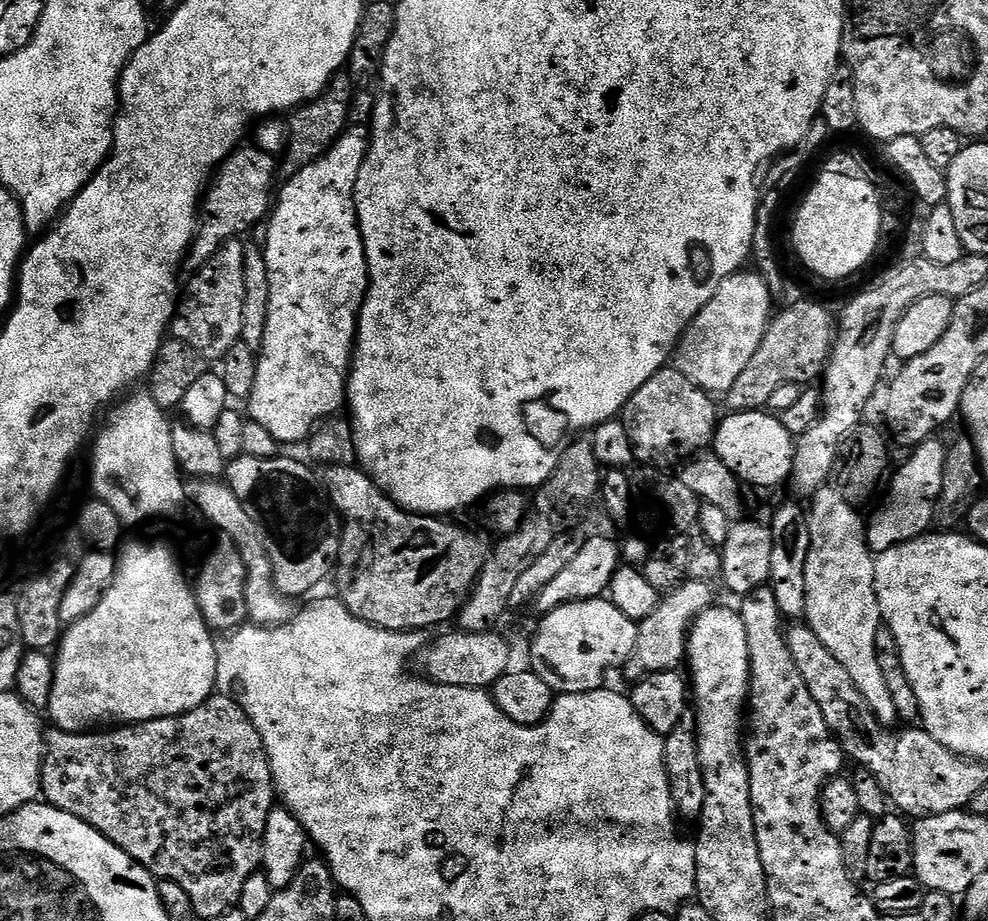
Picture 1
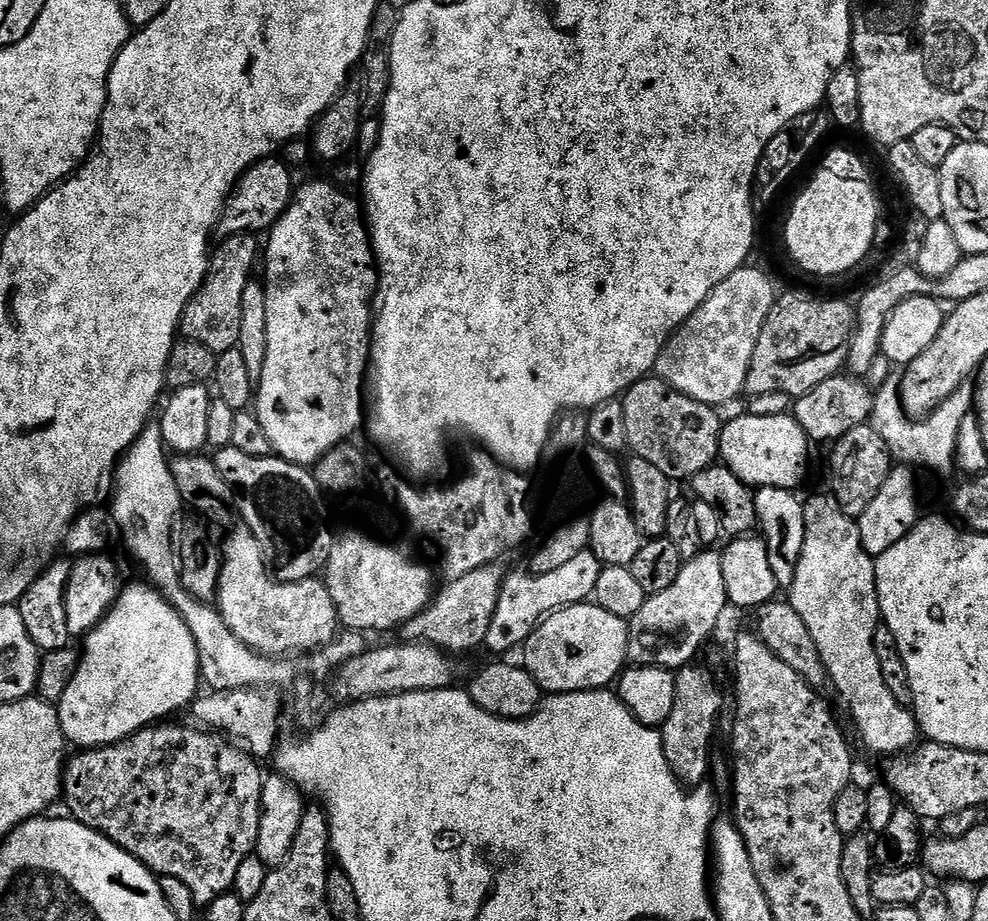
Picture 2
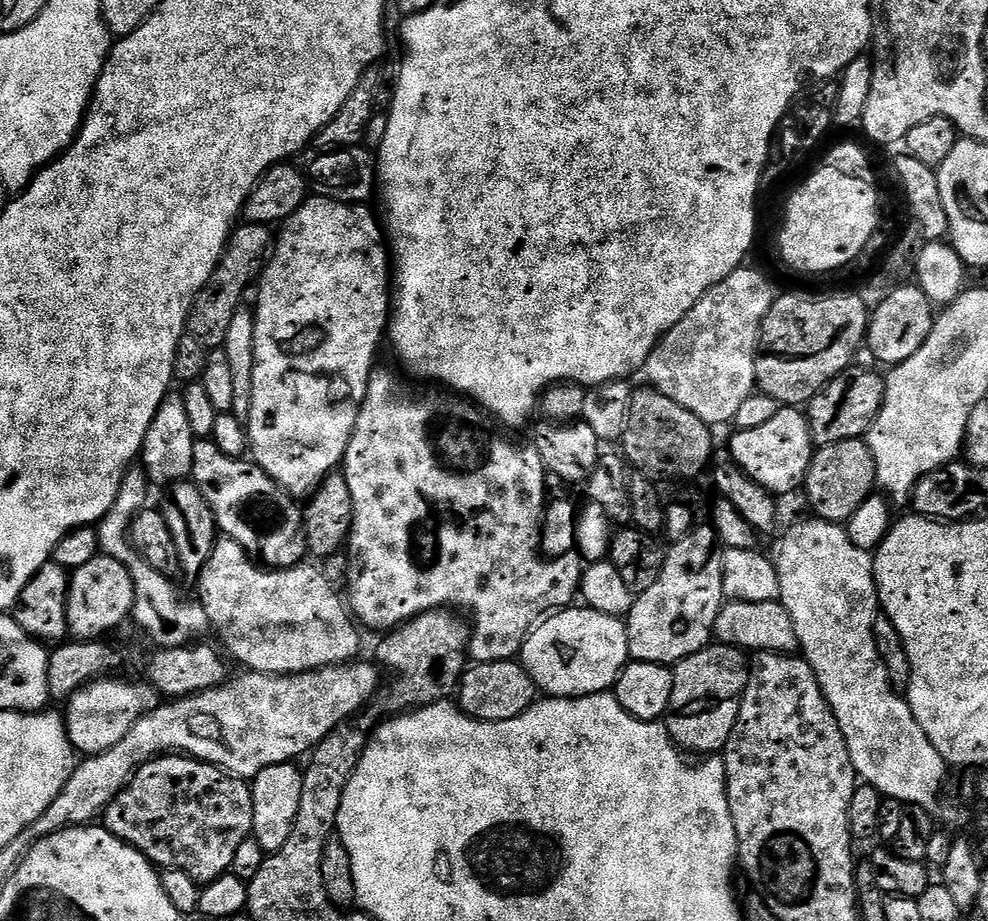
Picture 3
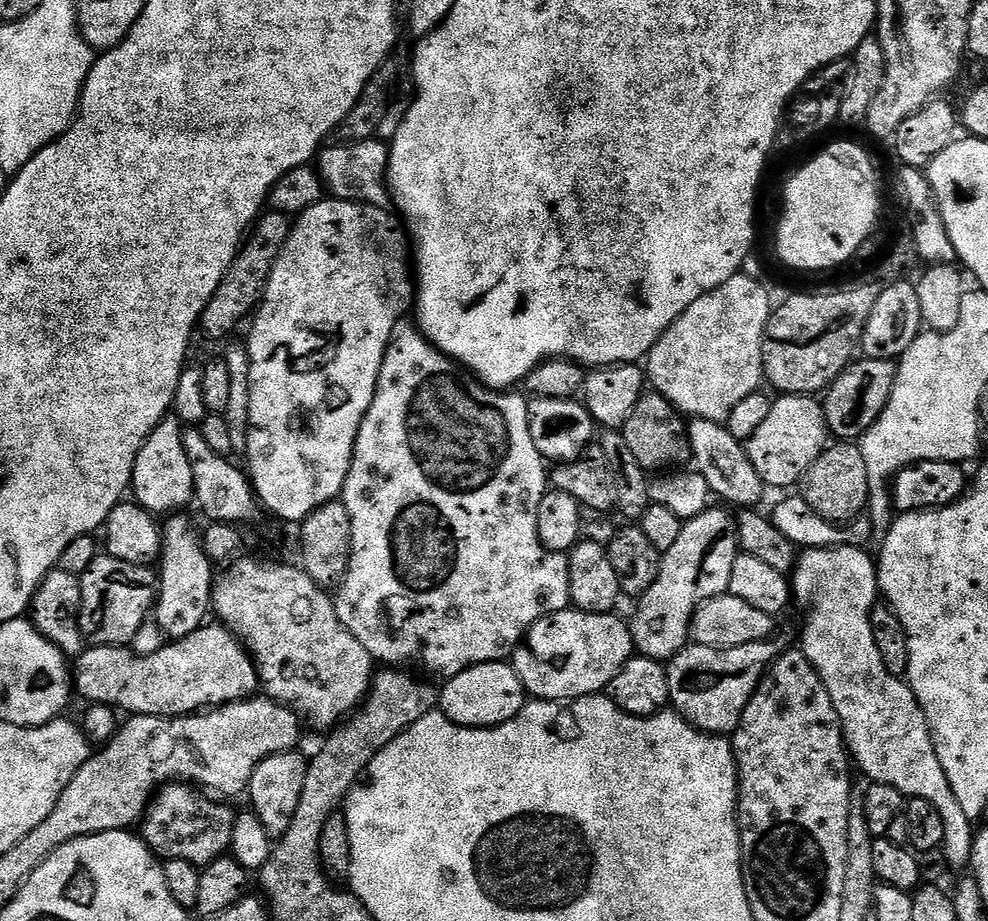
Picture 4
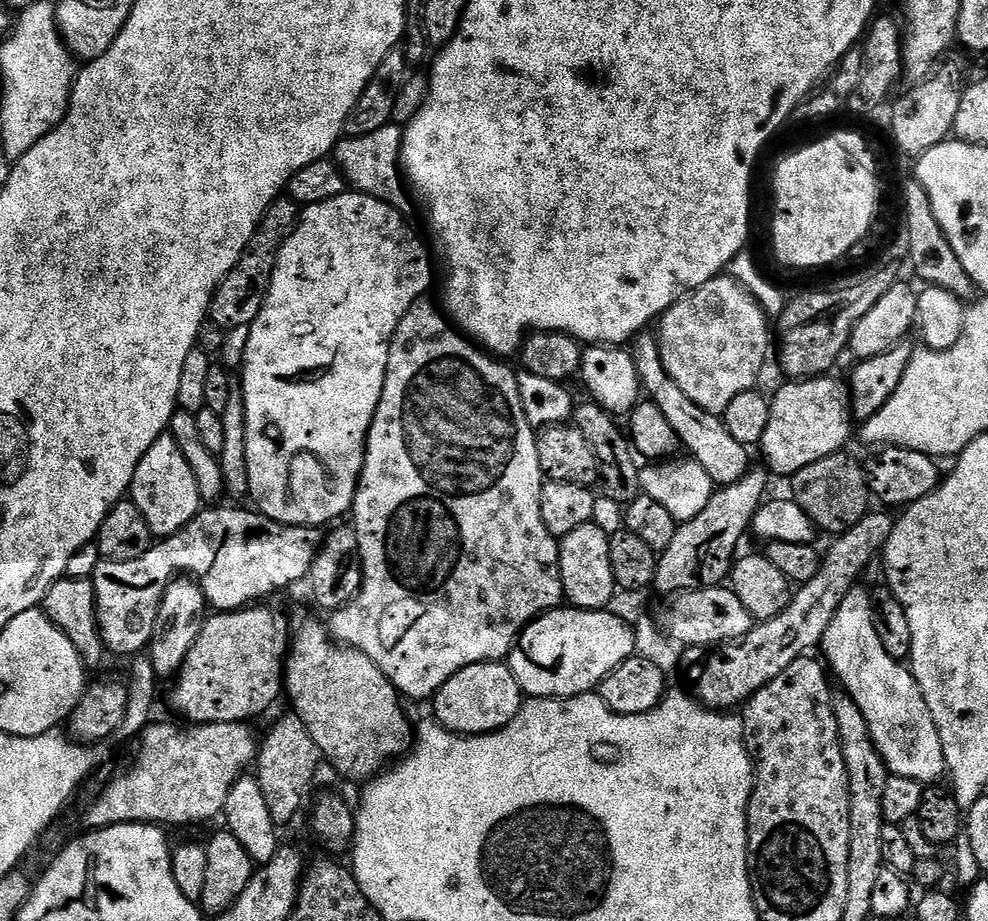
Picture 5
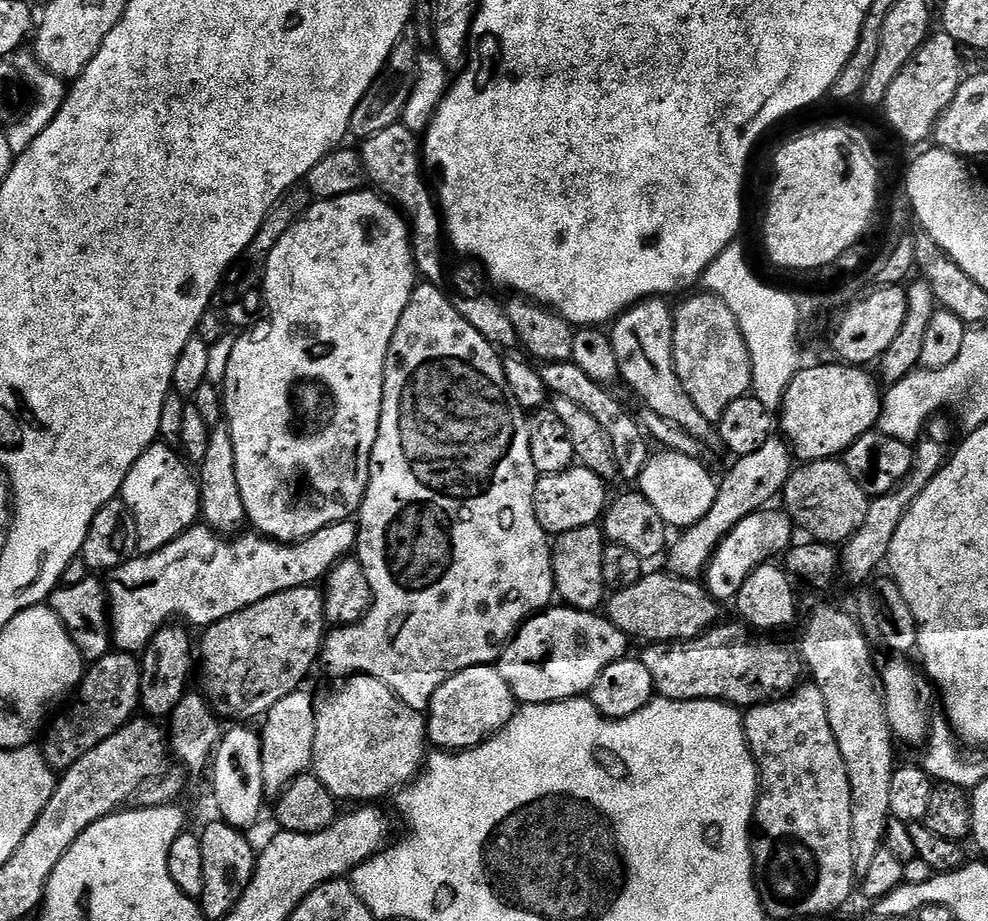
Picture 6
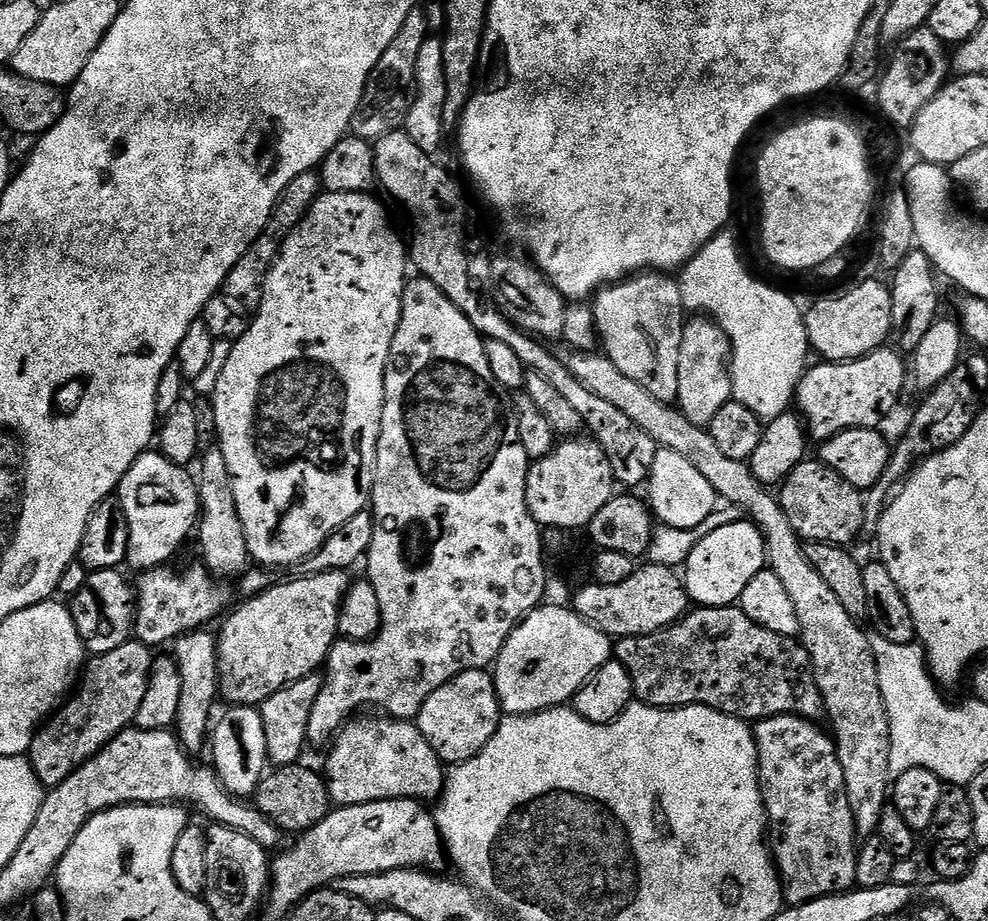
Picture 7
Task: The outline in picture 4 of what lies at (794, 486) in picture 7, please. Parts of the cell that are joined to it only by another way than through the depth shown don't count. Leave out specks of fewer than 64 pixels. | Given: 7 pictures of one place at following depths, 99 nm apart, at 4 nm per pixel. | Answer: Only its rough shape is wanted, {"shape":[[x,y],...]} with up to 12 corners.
{"shape":[[836,442],[806,470],[799,495],[837,526],[867,509],[856,442]]}

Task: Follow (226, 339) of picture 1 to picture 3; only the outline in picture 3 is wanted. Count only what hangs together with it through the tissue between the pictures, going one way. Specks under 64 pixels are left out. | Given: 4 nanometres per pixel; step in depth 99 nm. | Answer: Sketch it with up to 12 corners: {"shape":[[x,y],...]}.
{"shape":[[244,222],[192,304],[187,331],[223,345],[273,244],[273,229]]}

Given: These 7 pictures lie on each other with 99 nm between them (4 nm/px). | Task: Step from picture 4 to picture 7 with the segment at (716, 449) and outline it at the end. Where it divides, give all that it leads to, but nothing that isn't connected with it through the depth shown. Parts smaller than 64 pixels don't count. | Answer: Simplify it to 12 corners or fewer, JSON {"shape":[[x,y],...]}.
{"shape":[[679,279],[601,288],[603,355],[658,402],[679,398]]}

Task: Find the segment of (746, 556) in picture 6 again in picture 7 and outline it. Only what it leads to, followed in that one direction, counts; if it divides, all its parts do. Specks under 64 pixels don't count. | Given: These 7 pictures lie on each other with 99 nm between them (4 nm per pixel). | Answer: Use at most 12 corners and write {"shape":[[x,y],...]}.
{"shape":[[730,520],[694,546],[682,572],[699,607],[735,605],[767,567],[765,540]]}

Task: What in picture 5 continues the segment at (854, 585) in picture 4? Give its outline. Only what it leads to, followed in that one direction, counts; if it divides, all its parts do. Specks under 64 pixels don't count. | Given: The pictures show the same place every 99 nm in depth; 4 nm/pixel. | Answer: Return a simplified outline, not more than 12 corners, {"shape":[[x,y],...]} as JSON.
{"shape":[[854,587],[818,645],[889,773],[935,785],[938,726]]}

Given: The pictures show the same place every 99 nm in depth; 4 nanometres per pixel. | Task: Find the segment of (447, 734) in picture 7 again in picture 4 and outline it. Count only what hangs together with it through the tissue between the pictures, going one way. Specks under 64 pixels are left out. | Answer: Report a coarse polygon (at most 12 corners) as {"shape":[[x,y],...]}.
{"shape":[[508,662],[447,677],[438,711],[463,728],[520,715],[522,678]]}

